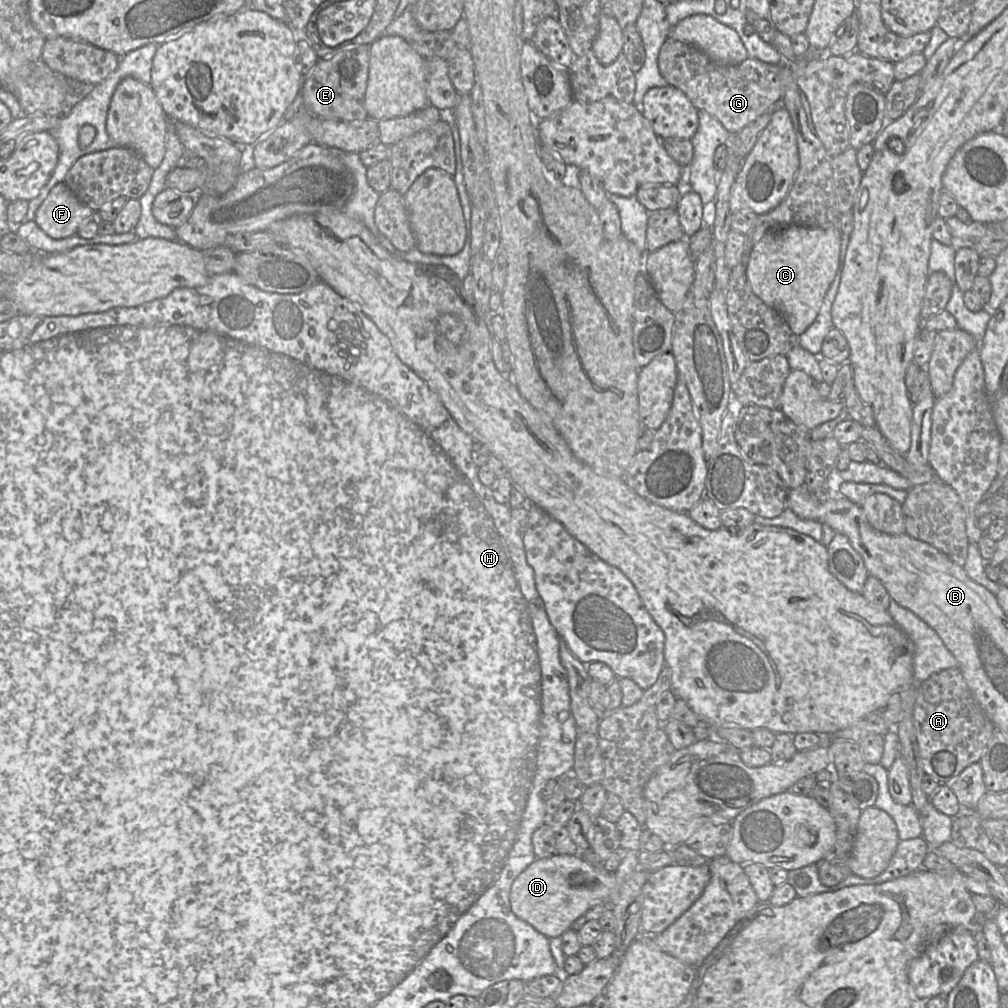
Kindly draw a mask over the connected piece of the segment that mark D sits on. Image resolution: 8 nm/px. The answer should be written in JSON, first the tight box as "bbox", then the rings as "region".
{"bbox":[509,847,639,939],"region":[[[620,847],[616,852],[621,862],[615,872],[592,866],[580,855],[556,853],[547,858],[536,858],[511,886],[509,899],[512,912],[549,939],[562,936],[590,907],[599,903],[611,905],[617,886],[639,868],[639,852]]]}

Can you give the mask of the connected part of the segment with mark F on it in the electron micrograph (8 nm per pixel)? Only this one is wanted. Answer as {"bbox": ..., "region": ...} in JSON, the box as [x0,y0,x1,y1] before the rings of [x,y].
{"bbox":[36,182,94,239],"region":[[[65,182],[55,185],[36,211],[37,226],[53,239],[77,234],[94,211],[82,203]]]}

